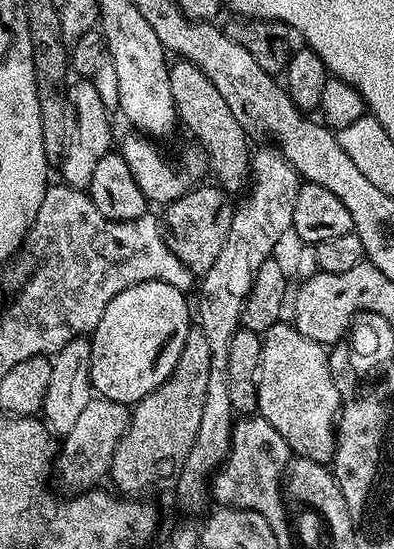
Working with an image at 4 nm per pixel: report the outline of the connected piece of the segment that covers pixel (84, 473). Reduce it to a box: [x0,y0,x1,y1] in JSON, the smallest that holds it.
[56,398,130,494]

